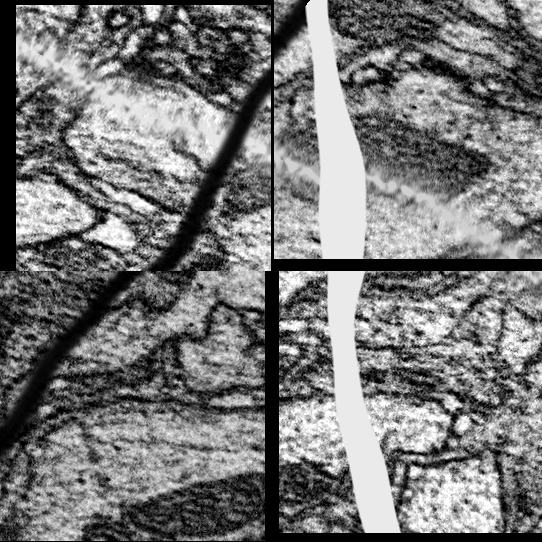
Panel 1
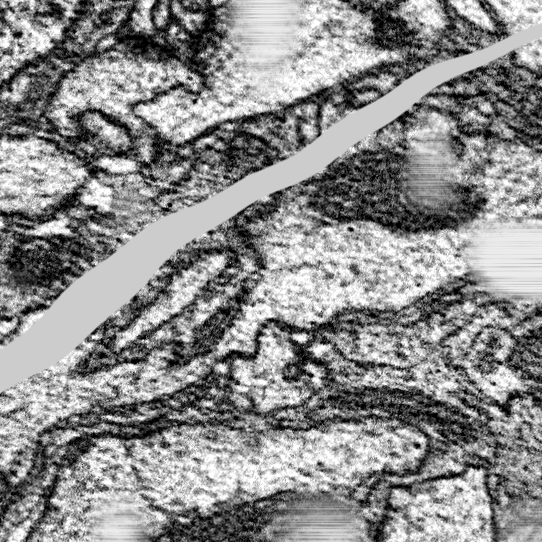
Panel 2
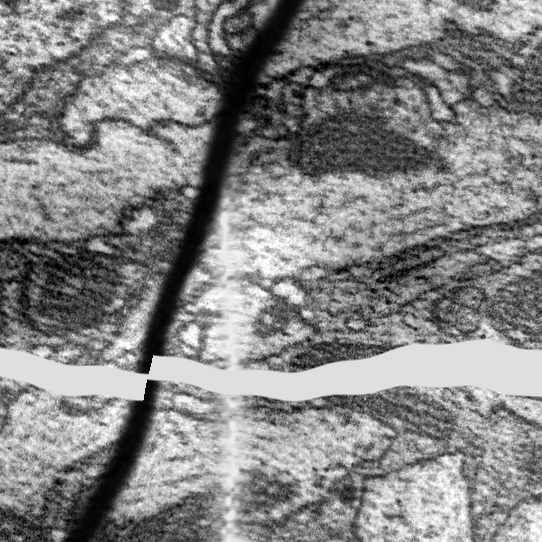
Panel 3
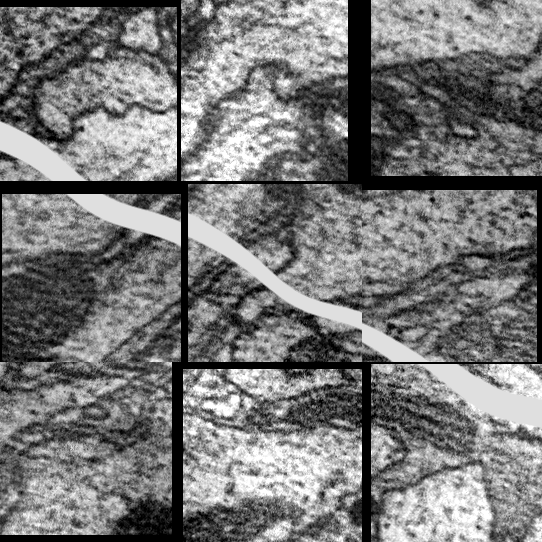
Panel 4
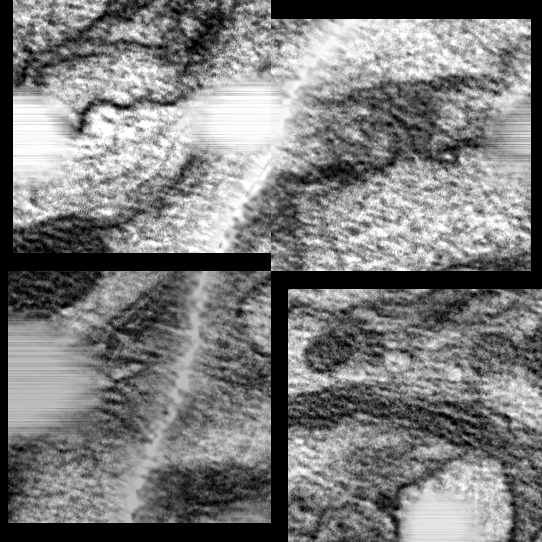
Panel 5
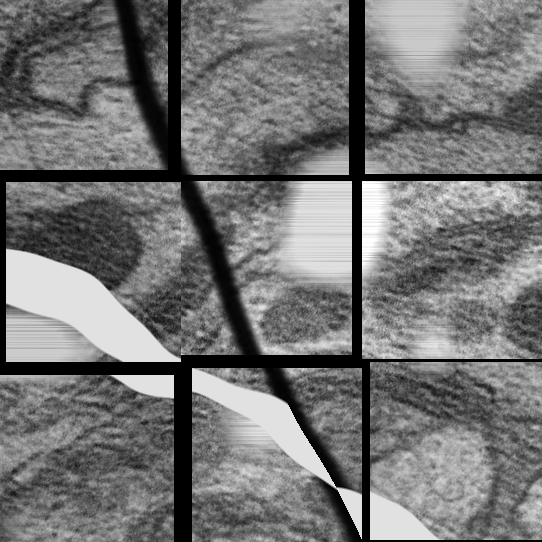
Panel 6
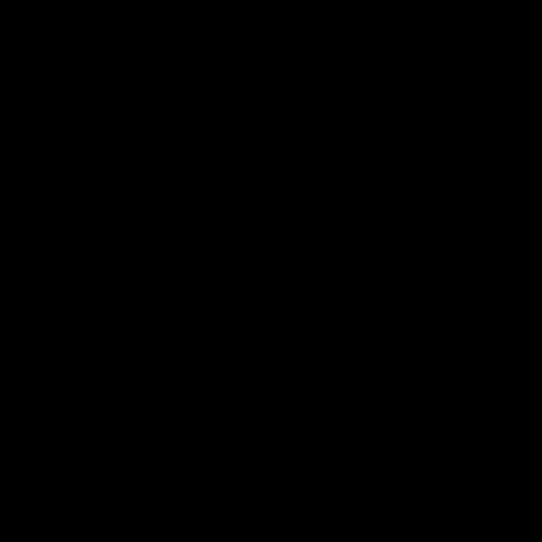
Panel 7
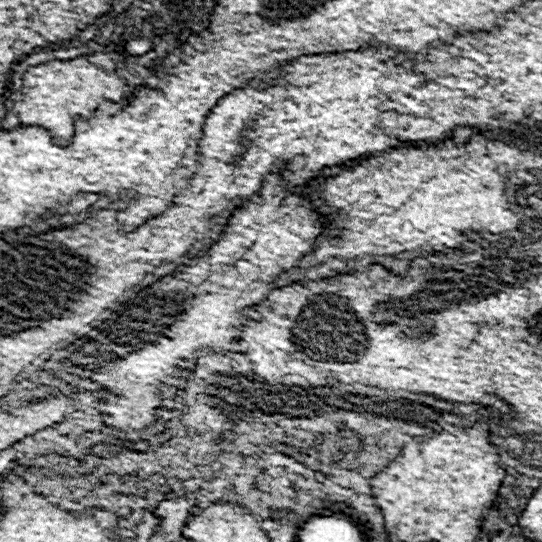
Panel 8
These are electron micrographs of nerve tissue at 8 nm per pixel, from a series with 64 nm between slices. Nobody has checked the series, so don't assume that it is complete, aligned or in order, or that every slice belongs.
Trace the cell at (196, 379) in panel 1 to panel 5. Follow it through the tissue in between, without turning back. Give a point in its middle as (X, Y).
(345, 357)

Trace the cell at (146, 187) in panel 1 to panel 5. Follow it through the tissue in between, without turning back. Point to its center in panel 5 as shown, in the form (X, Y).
(125, 74)

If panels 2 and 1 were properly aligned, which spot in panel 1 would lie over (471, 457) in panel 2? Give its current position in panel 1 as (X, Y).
(489, 435)

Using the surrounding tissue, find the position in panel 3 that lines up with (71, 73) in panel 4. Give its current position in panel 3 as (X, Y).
(88, 77)

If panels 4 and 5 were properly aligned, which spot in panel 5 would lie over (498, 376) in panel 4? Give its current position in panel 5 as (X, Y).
(503, 395)

